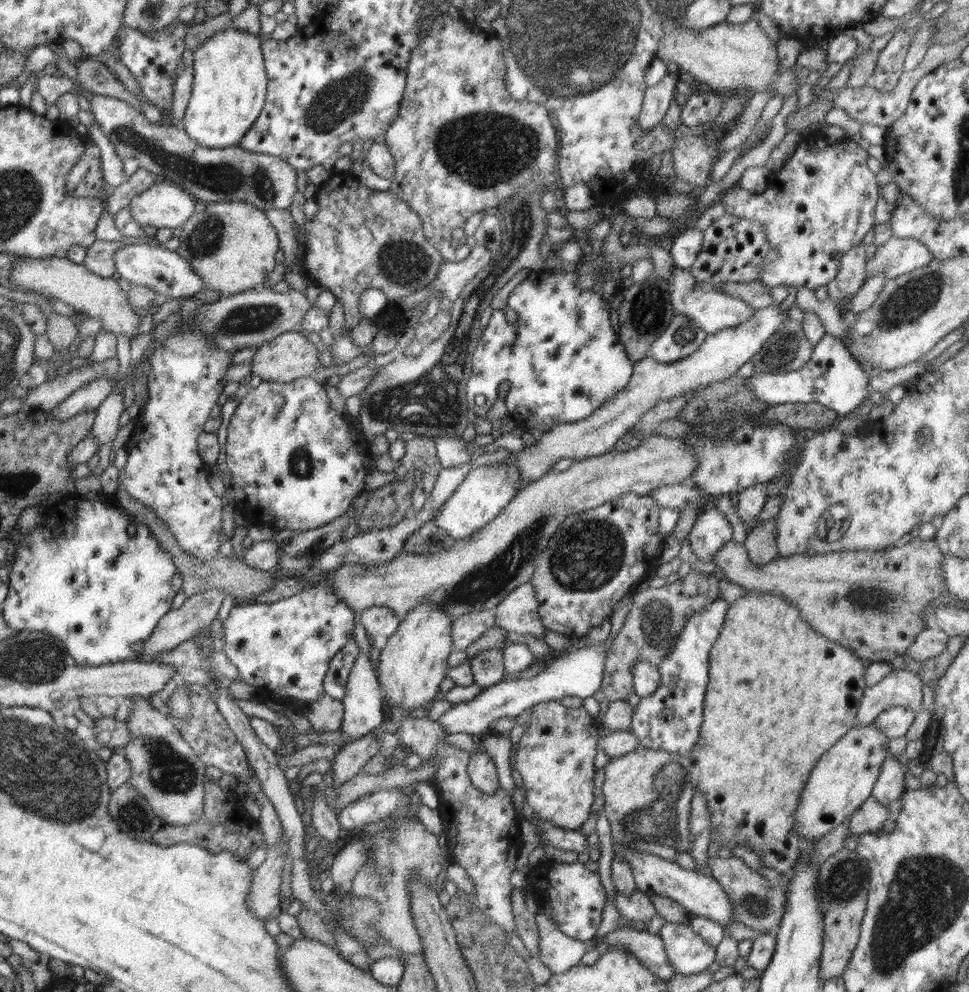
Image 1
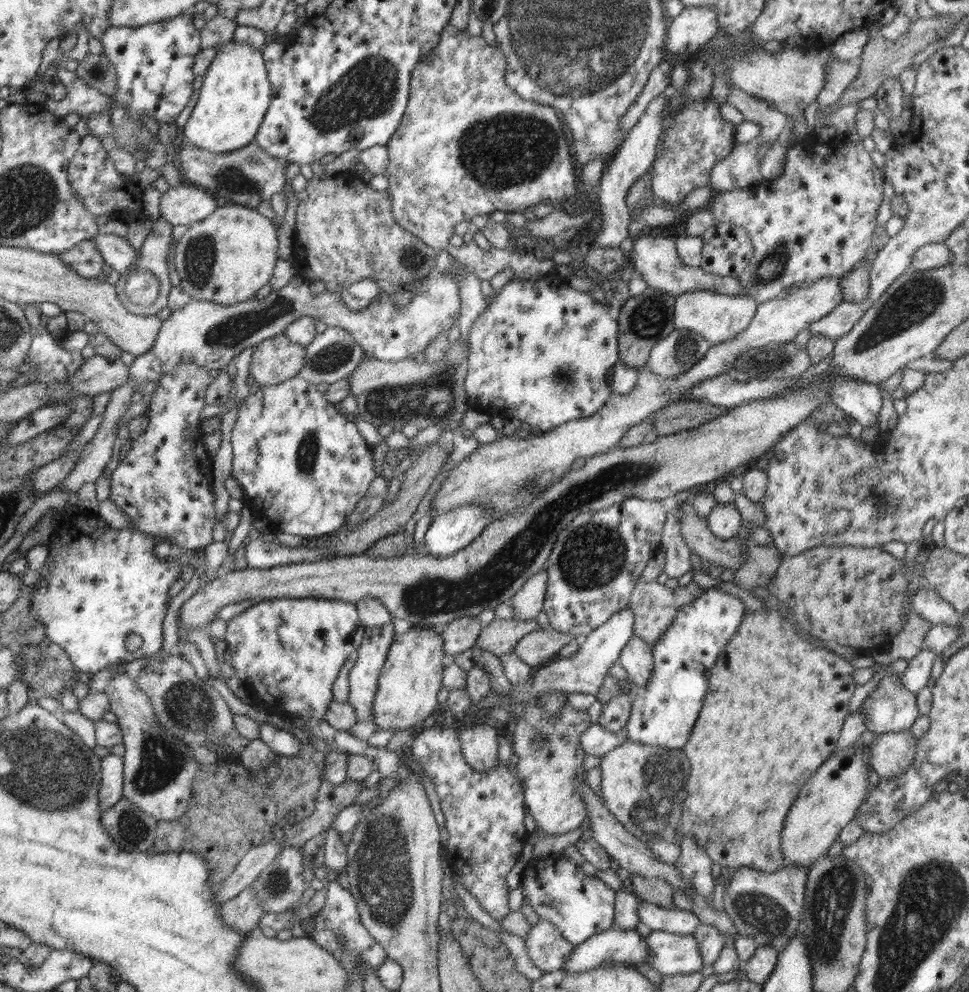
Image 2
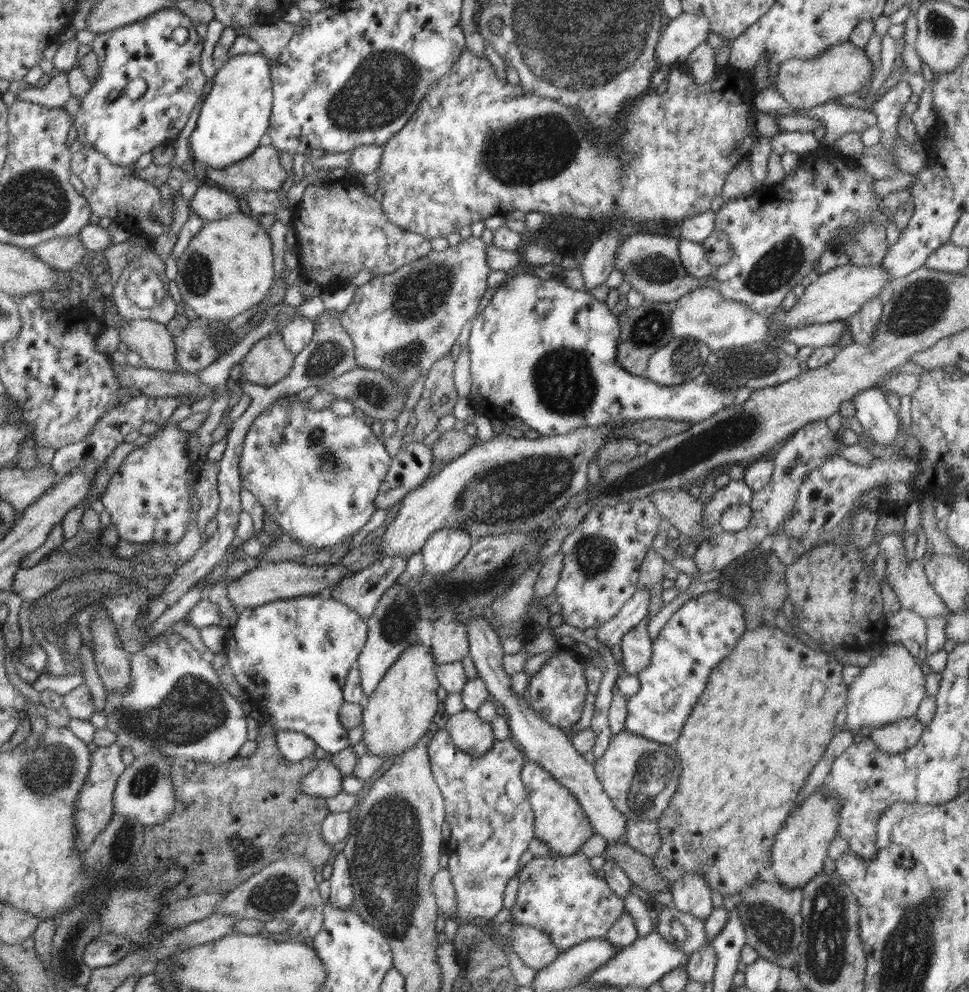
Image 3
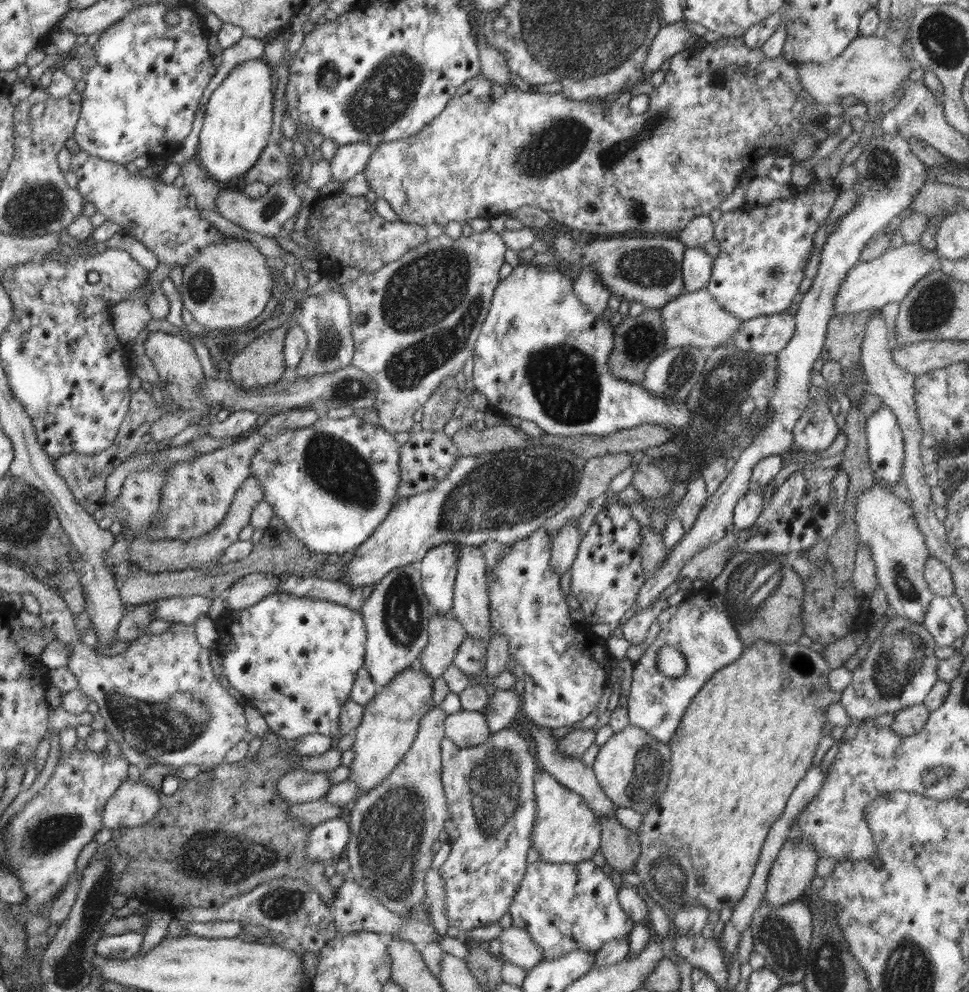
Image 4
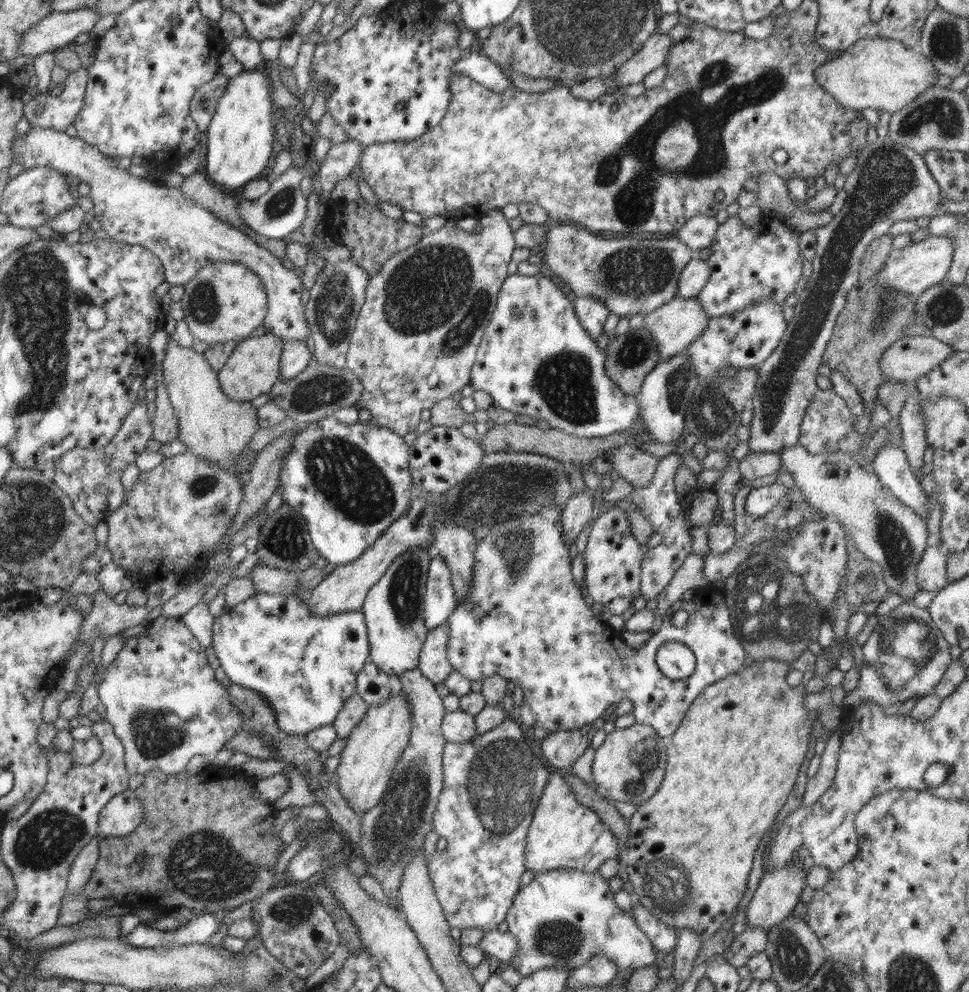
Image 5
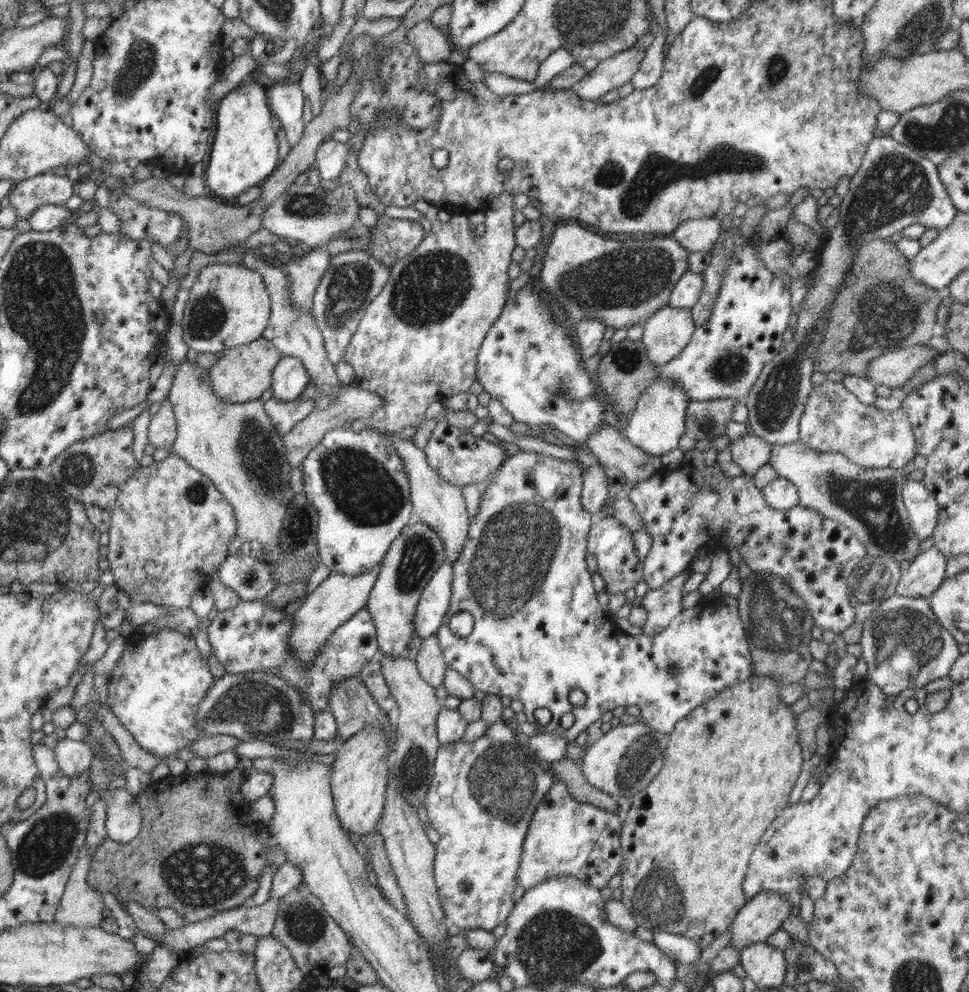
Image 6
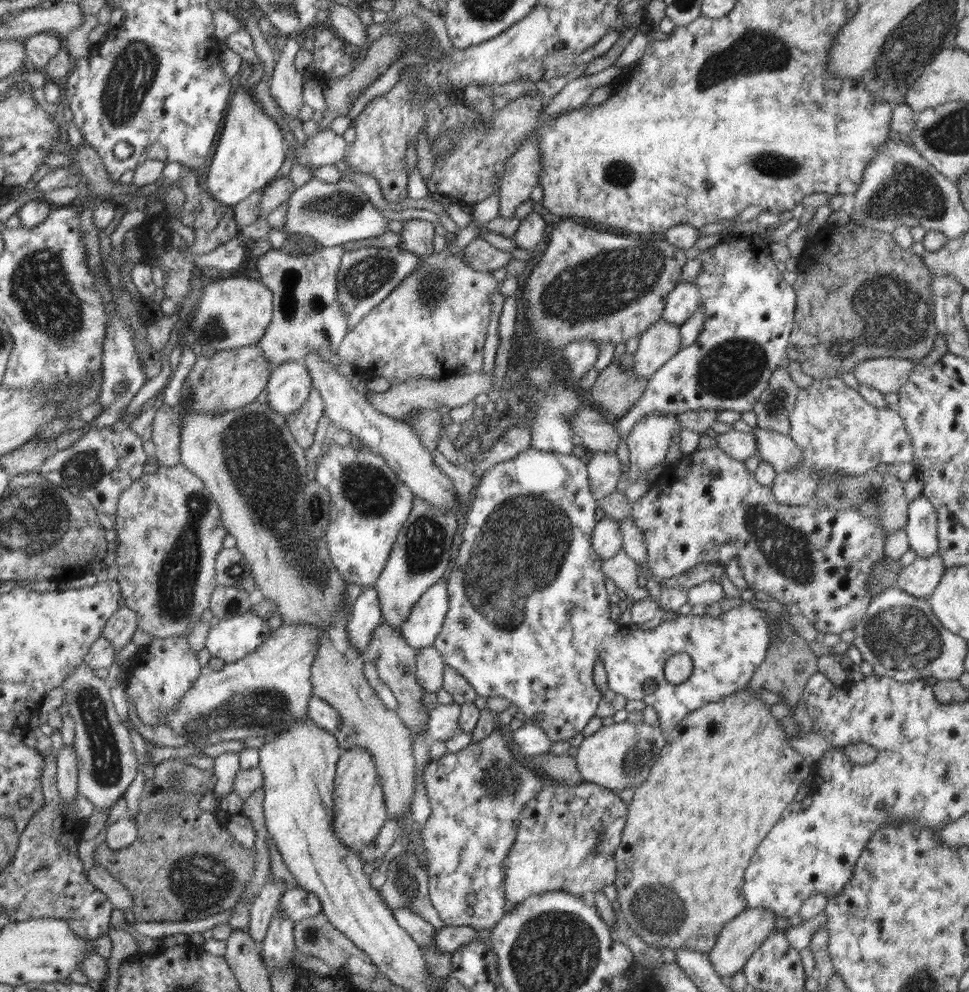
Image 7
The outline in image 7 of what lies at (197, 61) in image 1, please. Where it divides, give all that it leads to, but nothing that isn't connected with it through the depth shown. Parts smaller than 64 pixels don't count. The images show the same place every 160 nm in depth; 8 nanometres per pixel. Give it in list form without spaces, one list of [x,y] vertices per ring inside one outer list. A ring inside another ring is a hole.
[[[238,86],[235,92],[232,100],[228,101],[224,128],[206,176],[209,194],[220,203],[233,207],[246,200],[252,192],[267,190],[288,158],[284,137],[274,119],[263,111],[249,89]]]

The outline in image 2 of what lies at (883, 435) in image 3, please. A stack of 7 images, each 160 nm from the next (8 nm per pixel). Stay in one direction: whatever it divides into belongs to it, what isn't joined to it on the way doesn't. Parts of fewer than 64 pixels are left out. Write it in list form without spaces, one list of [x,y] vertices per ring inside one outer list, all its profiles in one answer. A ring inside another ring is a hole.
[[[838,377],[831,382],[829,402],[858,420],[865,428],[877,421],[882,408],[882,393],[877,384],[850,377]]]

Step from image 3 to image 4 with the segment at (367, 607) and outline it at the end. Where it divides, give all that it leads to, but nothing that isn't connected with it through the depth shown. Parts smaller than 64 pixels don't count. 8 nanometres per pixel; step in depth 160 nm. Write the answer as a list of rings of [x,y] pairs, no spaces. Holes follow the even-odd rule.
[[[290,574],[277,587],[280,593],[333,602],[360,611],[376,585],[377,583],[372,583],[361,589],[353,589],[340,579],[326,580],[316,576]]]

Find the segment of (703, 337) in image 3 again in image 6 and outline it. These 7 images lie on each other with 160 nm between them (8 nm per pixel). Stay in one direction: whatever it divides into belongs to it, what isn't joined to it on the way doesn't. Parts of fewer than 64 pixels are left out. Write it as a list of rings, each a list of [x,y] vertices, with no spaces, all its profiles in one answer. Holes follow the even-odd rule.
[[[670,306],[658,309],[643,326],[641,342],[647,350],[648,360],[660,369],[682,352],[682,349],[692,339],[694,330],[695,326],[692,322],[690,309],[672,308]]]

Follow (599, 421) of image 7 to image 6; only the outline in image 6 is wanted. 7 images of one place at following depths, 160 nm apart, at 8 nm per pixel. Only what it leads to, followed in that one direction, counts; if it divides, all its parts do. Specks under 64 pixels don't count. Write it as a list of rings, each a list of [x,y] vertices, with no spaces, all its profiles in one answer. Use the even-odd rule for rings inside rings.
[[[604,421],[584,444],[606,468],[614,466],[624,473],[626,484],[648,480],[663,468],[661,457],[641,451],[623,432]]]

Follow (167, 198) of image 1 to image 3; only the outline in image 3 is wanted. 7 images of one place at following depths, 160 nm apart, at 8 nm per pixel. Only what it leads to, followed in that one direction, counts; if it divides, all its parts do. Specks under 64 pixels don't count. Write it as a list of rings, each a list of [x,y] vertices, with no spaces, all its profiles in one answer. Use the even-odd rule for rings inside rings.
[[[200,185],[190,202],[190,209],[198,213],[200,219],[216,221],[242,213],[236,197],[218,187]]]

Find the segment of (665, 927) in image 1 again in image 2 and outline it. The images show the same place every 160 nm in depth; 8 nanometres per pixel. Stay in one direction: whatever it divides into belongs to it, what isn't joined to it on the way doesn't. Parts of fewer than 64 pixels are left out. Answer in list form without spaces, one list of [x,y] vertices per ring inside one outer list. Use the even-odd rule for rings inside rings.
[[[653,930],[645,941],[647,962],[662,976],[701,972],[703,960],[694,935]]]

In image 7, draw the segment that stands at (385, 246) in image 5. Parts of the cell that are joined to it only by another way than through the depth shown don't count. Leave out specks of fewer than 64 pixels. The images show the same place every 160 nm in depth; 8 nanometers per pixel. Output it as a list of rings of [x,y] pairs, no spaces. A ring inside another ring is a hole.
[[[408,220],[404,222],[404,228],[399,233],[399,247],[404,251],[412,251],[412,253],[423,258],[434,252],[432,240],[436,235],[435,228],[426,220]]]

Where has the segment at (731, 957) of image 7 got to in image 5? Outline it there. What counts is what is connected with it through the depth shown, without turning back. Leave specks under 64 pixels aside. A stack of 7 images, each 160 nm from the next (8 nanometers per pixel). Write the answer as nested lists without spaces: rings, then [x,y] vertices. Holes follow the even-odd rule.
[[[794,860],[764,874],[747,905],[746,924],[768,929],[788,918],[799,902],[805,875],[802,863]]]

